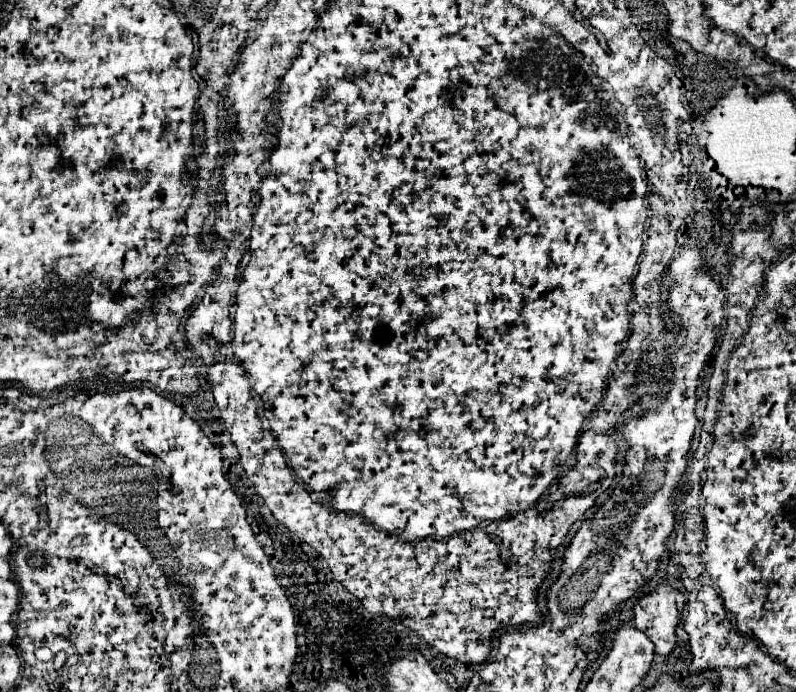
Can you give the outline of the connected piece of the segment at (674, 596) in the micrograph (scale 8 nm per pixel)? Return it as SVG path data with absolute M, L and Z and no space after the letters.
M660 581L654 591L636 599L634 627L650 637L658 655L668 655L676 647L676 625L684 609L684 595L668 581Z

